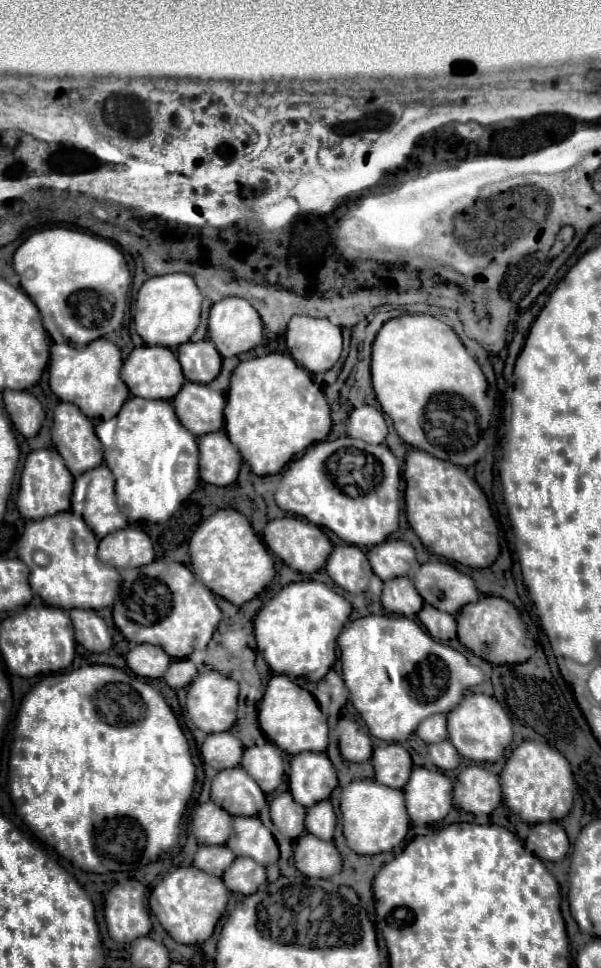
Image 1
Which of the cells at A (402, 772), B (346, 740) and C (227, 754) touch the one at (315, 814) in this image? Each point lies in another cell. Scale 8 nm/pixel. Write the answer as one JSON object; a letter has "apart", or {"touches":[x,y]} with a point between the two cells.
{"A":"apart","B":"apart","C":"apart"}

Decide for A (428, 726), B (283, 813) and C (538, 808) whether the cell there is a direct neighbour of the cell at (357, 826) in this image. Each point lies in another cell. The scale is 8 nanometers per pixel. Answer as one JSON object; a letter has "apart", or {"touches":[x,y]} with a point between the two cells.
{"A":"apart","B":"apart","C":"apart"}

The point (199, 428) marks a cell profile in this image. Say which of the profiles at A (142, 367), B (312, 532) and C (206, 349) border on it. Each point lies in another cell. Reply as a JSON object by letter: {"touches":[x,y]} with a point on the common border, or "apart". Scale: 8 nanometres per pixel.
{"A":{"touches":[179,391]},"B":"apart","C":{"touches":[196,382]}}

